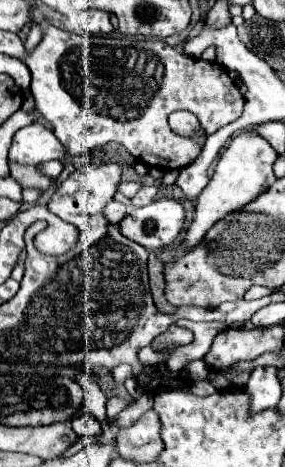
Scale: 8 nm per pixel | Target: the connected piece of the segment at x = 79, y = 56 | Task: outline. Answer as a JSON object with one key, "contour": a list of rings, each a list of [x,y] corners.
{"contour":[[[49,26],[43,32],[43,40],[31,54],[25,56],[23,62],[31,72],[31,94],[37,110],[51,122],[53,132],[73,156],[83,156],[95,146],[115,140],[127,146],[135,158],[141,158],[149,166],[157,166],[161,170],[185,168],[201,154],[201,146],[193,138],[175,134],[167,124],[167,116],[175,110],[189,110],[199,118],[203,132],[211,136],[219,128],[235,122],[245,104],[237,84],[229,78],[223,66],[217,62],[205,62],[201,58],[189,58],[161,40],[83,38]]]}

